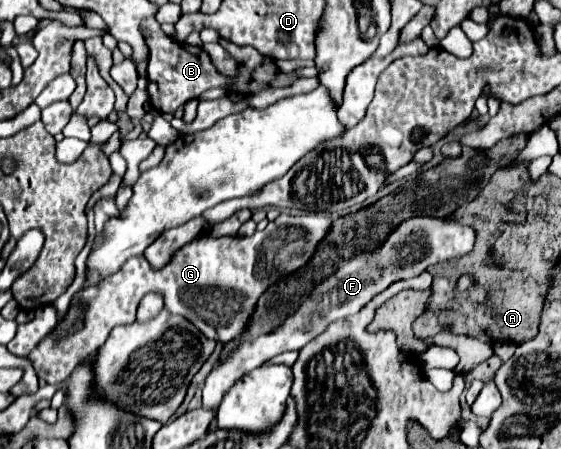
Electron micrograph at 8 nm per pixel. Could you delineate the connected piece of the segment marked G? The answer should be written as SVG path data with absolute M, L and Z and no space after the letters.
M280 214L274 222L268 222L264 238L260 234L254 238L200 236L180 248L172 262L162 270L152 270L144 256L134 256L120 268L120 272L102 280L94 288L78 292L74 306L80 306L80 312L84 312L84 328L70 336L58 336L58 340L48 334L30 354L34 370L48 384L64 382L70 372L86 360L86 356L106 342L114 326L136 320L138 302L146 292L162 292L166 308L172 314L180 314L190 320L210 340L220 344L240 340L242 332L246 332L246 320L250 320L250 312L254 312L258 296L262 296L270 284L282 280L282 276L290 276L290 272L306 266L330 228L332 220L318 214Z

